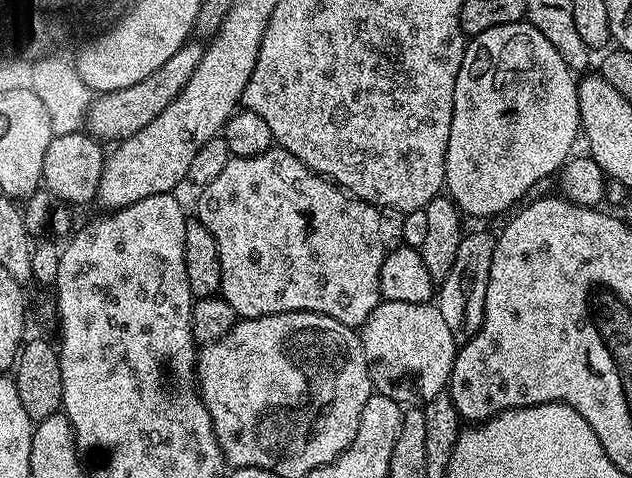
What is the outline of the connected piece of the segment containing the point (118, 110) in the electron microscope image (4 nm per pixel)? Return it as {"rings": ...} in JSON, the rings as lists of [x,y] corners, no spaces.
{"rings":[[[195,41],[188,42],[177,53],[173,53],[173,57],[169,57],[169,61],[161,65],[161,69],[153,69],[153,73],[149,73],[145,81],[137,81],[137,85],[129,85],[125,89],[96,94],[92,98],[91,108],[87,110],[86,130],[100,141],[122,141],[133,137],[133,133],[141,133],[141,129],[145,129],[145,125],[149,125],[149,121],[153,121],[153,117],[157,117],[157,113],[161,113],[165,105],[173,102],[181,89],[185,89],[203,53],[202,46],[198,47]]]}

